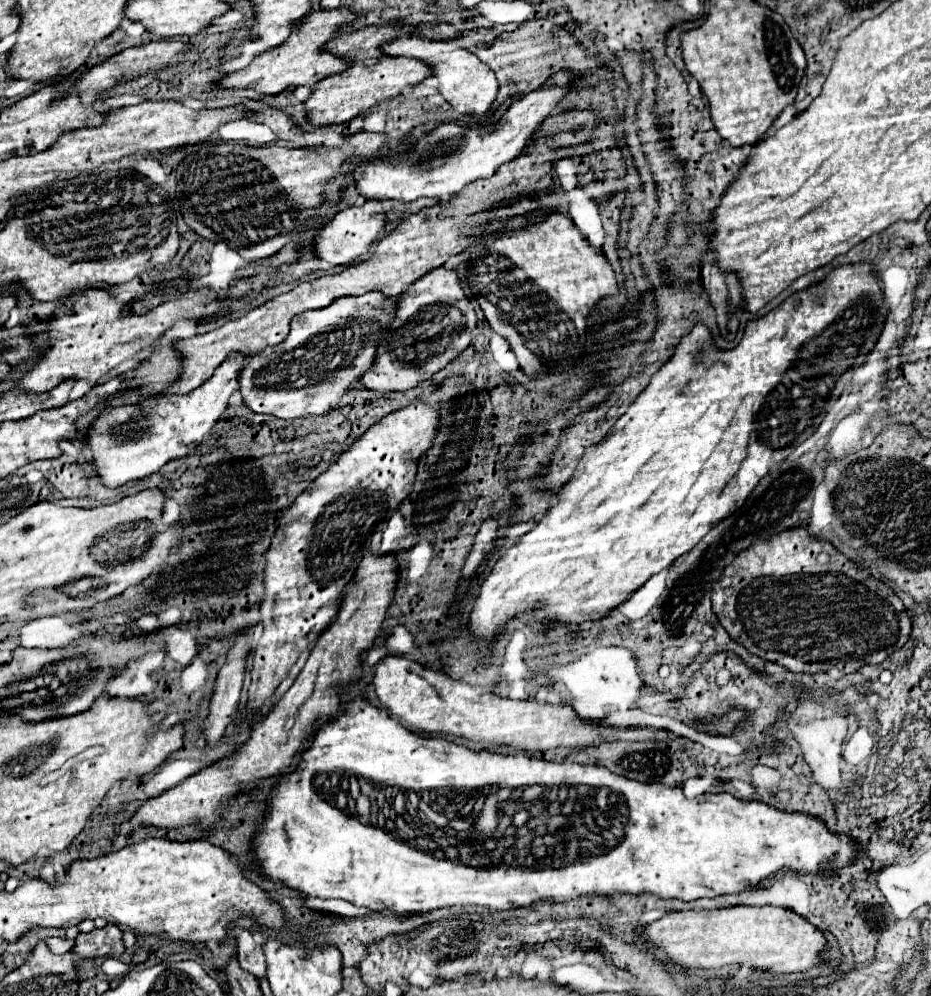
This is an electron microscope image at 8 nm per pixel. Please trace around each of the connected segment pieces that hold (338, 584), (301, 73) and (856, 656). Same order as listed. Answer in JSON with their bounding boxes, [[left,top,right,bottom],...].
[[247,403,439,717],[213,9,355,95],[711,527,911,675]]

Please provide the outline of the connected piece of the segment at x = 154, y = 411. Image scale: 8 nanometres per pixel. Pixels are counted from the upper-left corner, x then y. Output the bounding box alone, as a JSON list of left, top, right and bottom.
[87,355,245,489]

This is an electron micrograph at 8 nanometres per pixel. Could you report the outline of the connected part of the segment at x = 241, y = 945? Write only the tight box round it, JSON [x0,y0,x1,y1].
[235,927,267,979]

